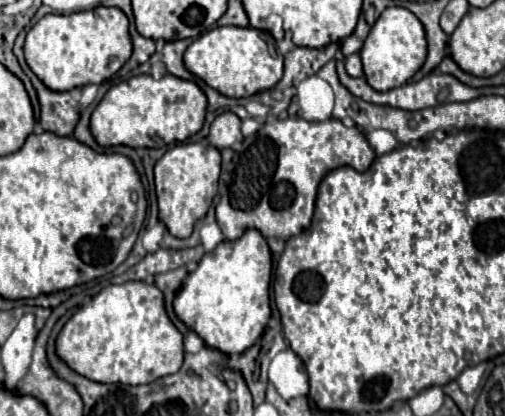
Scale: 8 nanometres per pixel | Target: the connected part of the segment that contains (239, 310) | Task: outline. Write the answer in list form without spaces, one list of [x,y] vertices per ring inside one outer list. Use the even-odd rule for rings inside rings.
[[[248,229],[240,239],[222,241],[214,251],[206,253],[200,259],[198,269],[194,273],[188,273],[180,291],[174,297],[174,313],[188,329],[196,331],[208,347],[218,349],[226,355],[242,353],[260,339],[270,319],[270,293],[268,293],[270,277],[272,277],[272,257],[268,243],[256,229]]]

